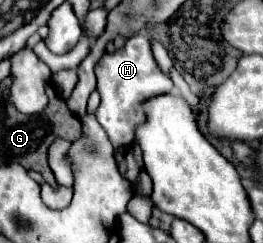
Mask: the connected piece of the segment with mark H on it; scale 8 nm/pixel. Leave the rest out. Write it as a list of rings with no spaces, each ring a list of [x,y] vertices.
[[[148,30],[130,36],[122,50],[116,50],[114,54],[104,54],[96,66],[96,78],[98,78],[98,92],[102,98],[100,108],[96,110],[96,118],[106,130],[114,148],[124,148],[134,144],[134,126],[142,122],[138,108],[144,100],[148,100],[150,96],[174,92],[174,84],[170,76],[166,76],[158,68],[152,56]]]

